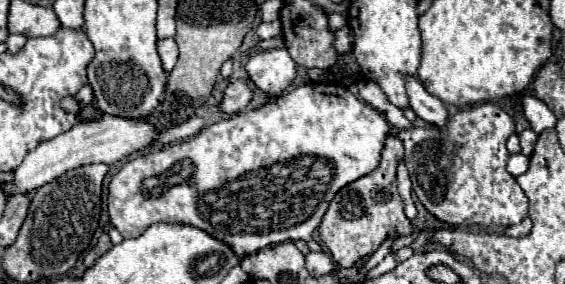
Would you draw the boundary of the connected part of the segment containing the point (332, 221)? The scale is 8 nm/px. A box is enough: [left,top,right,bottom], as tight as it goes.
[318,136,414,268]

